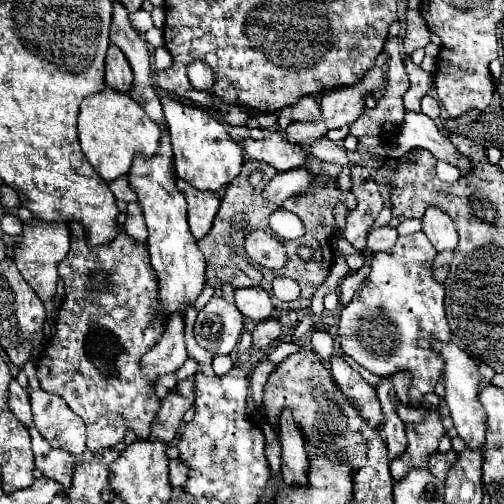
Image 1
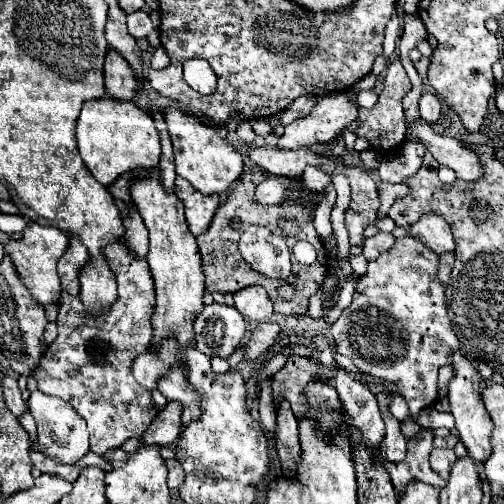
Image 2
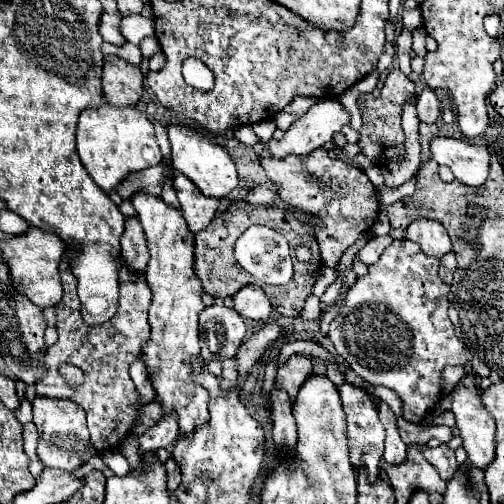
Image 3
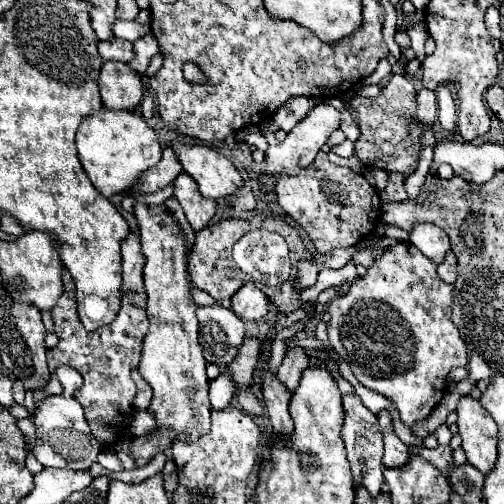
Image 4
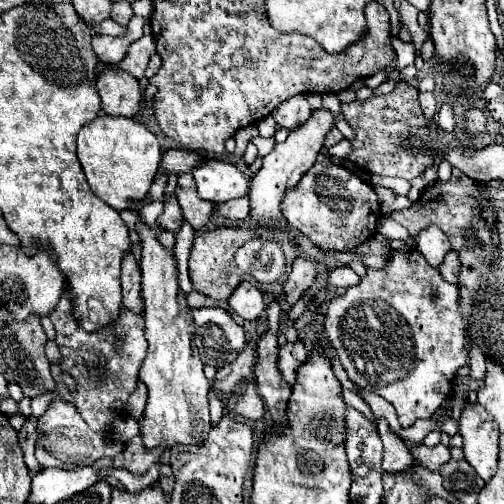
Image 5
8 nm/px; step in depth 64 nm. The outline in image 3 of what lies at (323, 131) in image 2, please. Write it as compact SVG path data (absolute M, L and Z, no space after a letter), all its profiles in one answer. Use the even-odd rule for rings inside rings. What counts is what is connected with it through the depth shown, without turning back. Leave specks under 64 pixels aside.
M338 98L318 100L284 132L282 140L270 140L270 154L276 158L288 154L310 154L326 142L332 142L334 134L346 124L350 124L350 114Z

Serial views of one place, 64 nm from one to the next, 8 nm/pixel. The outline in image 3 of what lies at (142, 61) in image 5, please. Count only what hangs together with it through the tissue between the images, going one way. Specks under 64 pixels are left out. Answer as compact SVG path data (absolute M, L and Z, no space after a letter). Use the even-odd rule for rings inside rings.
M150 36L150 38L144 38L140 42L140 50L142 50L142 56L150 58L152 54L156 54L160 50L160 44L158 44L158 40L154 36Z

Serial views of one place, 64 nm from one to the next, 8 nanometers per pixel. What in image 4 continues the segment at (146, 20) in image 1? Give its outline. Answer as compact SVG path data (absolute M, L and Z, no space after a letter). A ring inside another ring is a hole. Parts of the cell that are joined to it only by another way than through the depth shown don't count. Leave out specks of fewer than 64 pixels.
M116 20L114 22L114 34L118 38L124 38L128 42L136 42L136 38L140 36L146 36L150 32L150 26L148 24L140 24L136 20L130 20L130 22L122 22L122 20Z

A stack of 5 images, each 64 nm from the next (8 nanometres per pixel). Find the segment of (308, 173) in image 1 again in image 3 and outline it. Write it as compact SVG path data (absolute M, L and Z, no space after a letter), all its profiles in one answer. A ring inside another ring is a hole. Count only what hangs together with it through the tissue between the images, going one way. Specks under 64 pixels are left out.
M256 186L246 194L246 202L252 206L264 206L264 204L272 204L278 198L278 192L274 186Z

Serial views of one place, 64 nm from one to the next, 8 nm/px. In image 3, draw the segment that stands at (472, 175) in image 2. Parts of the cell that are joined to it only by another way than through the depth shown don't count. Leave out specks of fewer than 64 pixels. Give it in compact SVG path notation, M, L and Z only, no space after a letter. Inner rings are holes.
M436 136L430 142L430 150L432 158L438 164L448 166L460 182L470 186L480 186L486 182L490 172L490 154L486 146L472 146L456 138Z

